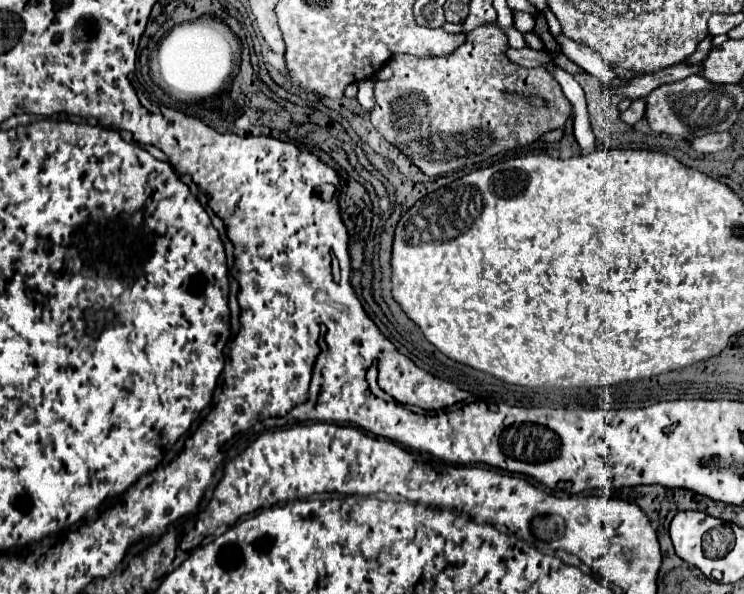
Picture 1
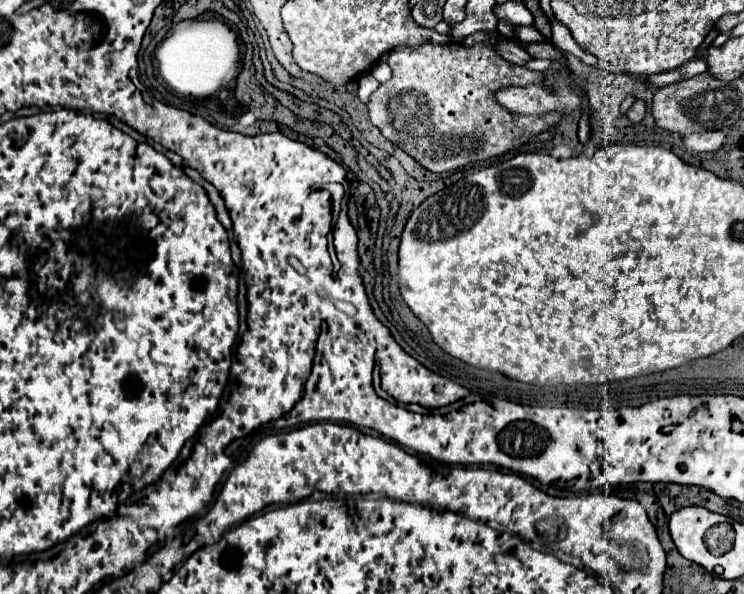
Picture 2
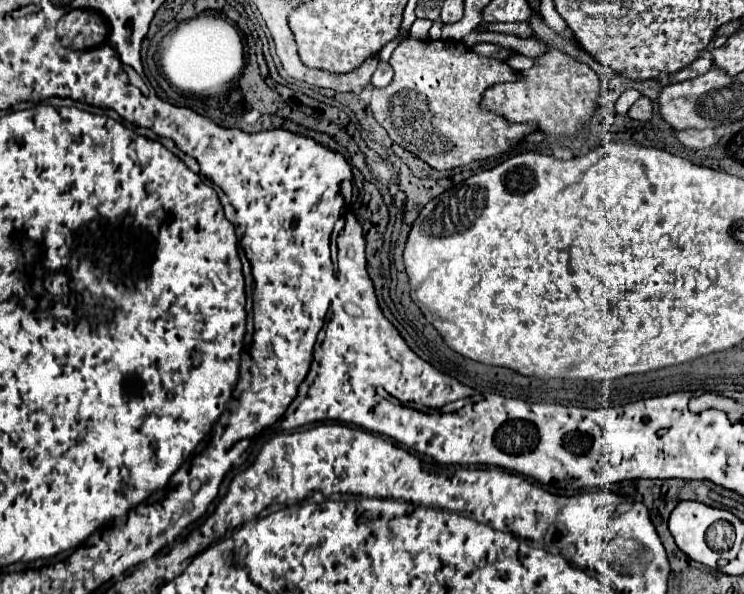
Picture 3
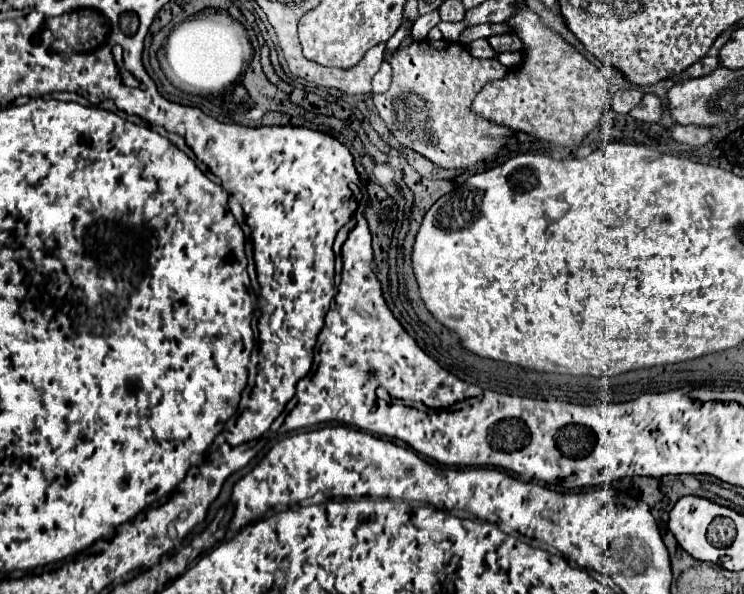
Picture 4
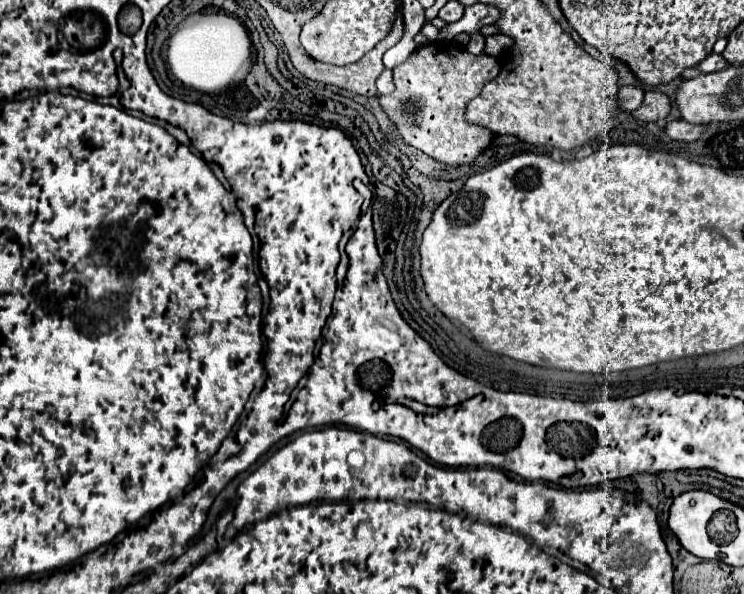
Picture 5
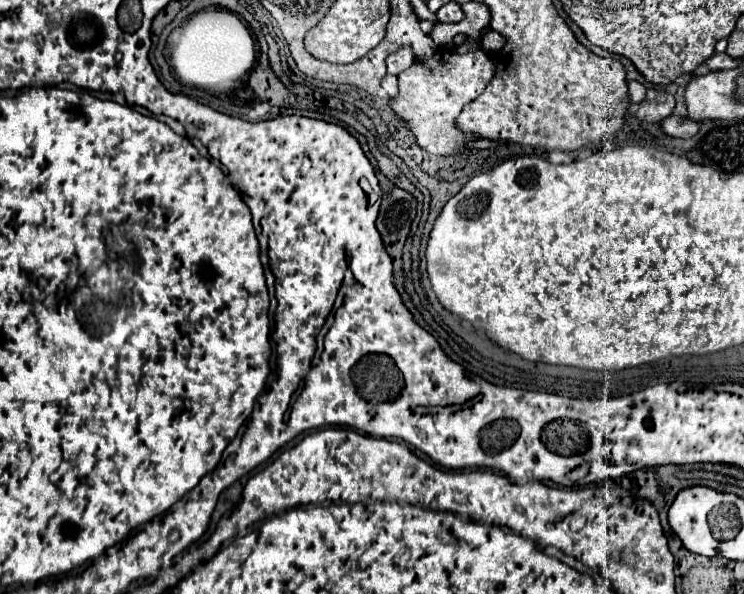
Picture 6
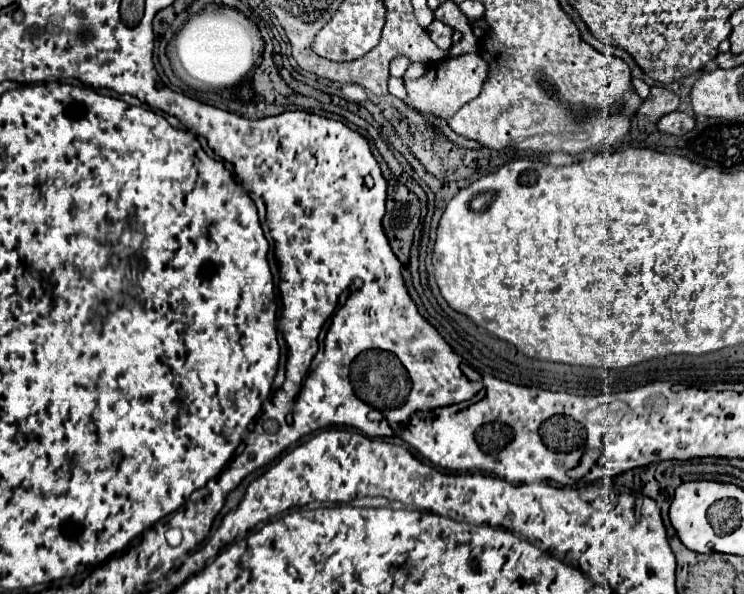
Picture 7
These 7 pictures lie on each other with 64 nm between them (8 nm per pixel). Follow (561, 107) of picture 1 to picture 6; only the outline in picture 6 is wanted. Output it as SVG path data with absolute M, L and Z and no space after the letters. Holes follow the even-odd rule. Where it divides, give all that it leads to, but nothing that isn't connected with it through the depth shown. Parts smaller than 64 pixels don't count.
M436 48L432 56L414 58L412 66L398 74L398 96L390 98L388 106L402 118L420 148L436 156L460 156L478 136L462 132L456 126L456 118L464 104L476 98L492 80L496 68L486 52L464 52L458 54L452 48Z

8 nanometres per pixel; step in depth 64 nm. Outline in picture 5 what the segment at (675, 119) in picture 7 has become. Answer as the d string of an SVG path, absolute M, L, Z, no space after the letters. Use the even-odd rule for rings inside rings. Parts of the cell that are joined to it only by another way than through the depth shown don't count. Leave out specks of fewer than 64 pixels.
M672 120L666 124L666 132L672 140L680 140L680 142L696 142L702 138L706 126L694 126L694 124L686 124L684 120Z

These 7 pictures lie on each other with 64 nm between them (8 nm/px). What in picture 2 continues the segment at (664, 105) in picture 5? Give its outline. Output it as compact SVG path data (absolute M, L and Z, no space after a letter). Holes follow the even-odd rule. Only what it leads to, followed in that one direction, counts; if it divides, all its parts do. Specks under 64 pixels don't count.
M636 100L636 102L630 106L630 110L626 112L626 116L628 116L630 122L642 122L644 114L646 114L646 102L644 102L644 100Z

